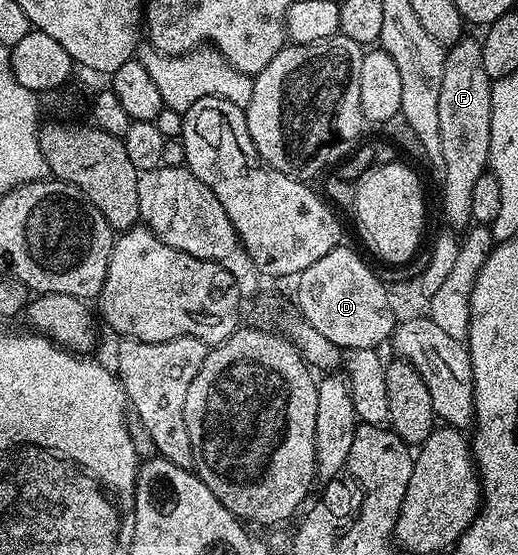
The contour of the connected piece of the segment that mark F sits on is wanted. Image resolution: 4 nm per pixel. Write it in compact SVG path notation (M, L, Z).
M478 39L458 40L445 52L445 71L441 73L441 98L437 98L438 125L440 127L442 157L445 158L446 177L441 185L443 191L443 216L451 230L466 229L472 223L473 186L489 168L491 158L491 123L493 102L491 101L492 80L485 74L483 45Z

